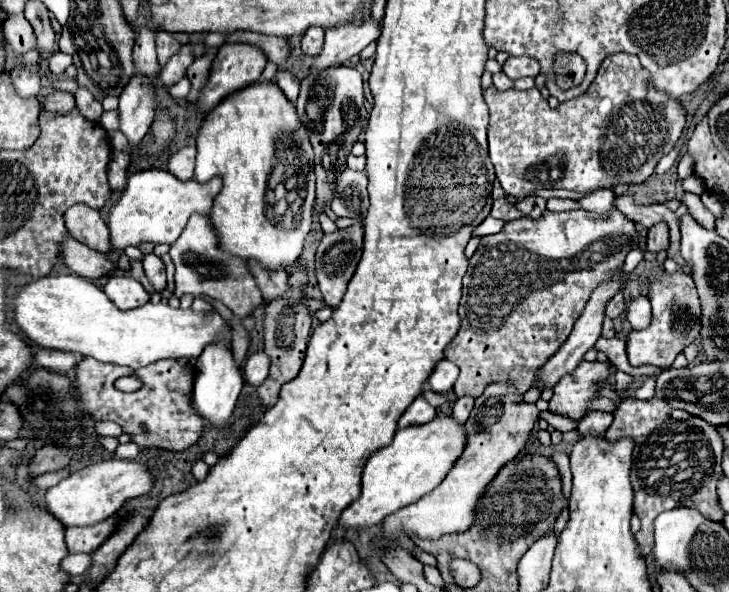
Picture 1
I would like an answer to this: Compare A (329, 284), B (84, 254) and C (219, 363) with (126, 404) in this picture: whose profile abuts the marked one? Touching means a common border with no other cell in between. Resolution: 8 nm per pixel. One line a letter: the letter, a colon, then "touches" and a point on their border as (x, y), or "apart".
A: apart
B: apart
C: touches (192, 398)

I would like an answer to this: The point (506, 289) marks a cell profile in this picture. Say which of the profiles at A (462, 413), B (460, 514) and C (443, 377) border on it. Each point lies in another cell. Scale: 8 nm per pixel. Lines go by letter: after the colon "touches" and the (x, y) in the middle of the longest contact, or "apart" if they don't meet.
A: touches (467, 395)
B: touches (497, 381)
C: touches (458, 369)

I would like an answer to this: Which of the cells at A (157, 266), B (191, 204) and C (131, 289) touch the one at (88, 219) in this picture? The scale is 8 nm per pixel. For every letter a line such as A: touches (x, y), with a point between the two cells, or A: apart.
A: apart
B: touches (109, 236)
C: apart

